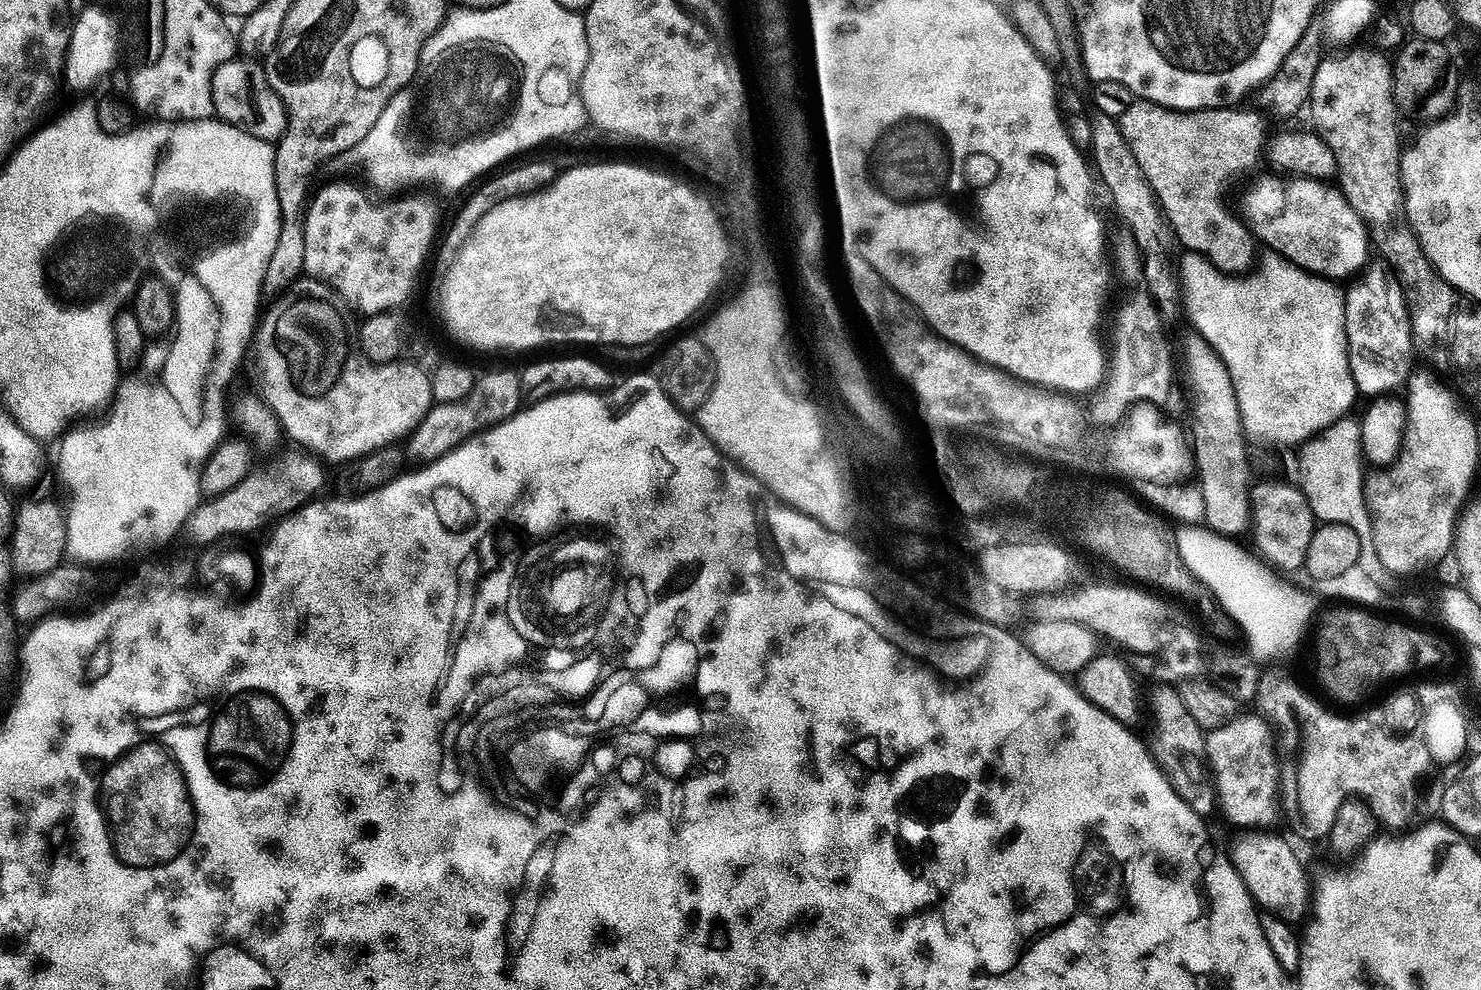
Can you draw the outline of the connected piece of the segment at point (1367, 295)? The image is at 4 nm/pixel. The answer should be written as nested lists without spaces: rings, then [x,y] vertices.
[[[1367,276],[1345,293],[1344,325],[1357,393],[1375,398],[1395,393],[1407,383],[1414,366],[1414,345],[1408,304],[1400,284],[1392,276],[1387,277],[1387,282],[1378,276]]]

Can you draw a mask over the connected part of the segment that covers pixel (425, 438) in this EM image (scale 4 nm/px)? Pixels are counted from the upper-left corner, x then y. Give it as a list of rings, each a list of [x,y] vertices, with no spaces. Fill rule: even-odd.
[[[484,372],[475,377],[470,392],[457,401],[433,403],[432,409],[416,423],[406,440],[406,452],[416,462],[437,460],[454,450],[477,432],[508,420],[521,411],[520,377],[513,372]]]

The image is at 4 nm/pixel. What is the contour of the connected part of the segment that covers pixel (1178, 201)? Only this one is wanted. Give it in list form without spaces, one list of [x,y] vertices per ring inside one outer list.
[[[1142,102],[1128,108],[1127,114],[1119,117],[1118,121],[1129,150],[1133,152],[1138,166],[1156,192],[1167,221],[1175,229],[1177,241],[1187,251],[1197,252],[1220,272],[1247,273],[1256,256],[1258,240],[1252,228],[1228,209],[1224,191],[1235,176],[1250,171],[1259,162],[1260,155],[1265,155],[1269,136],[1264,129],[1263,118],[1256,112],[1247,112],[1244,106],[1196,108],[1192,112],[1184,112],[1181,108],[1164,108],[1161,104]]]

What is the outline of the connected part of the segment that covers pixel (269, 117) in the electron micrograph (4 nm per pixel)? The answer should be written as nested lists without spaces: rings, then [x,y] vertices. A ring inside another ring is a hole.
[[[233,58],[222,62],[212,72],[214,113],[225,124],[259,140],[276,142],[287,127],[287,112],[264,73],[263,63],[252,58]]]

